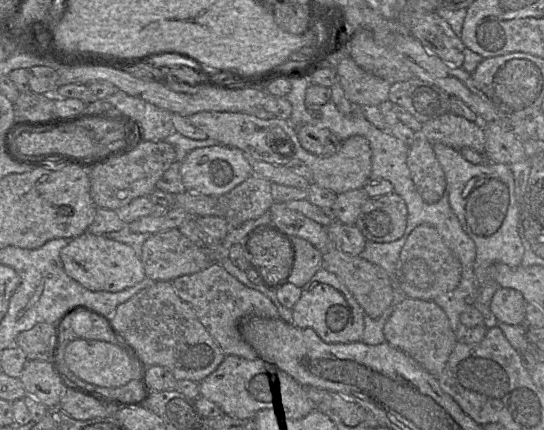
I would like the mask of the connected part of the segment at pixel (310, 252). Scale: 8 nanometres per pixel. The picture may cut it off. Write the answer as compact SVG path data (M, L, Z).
M289 238L294 250L294 265L289 282L302 288L323 267L323 252L303 238Z

